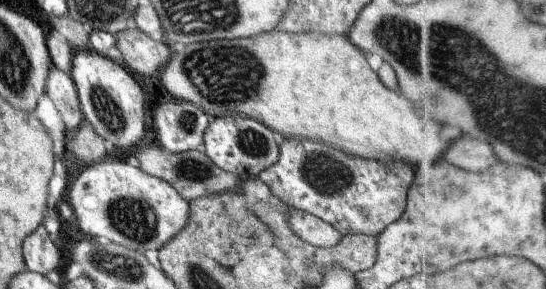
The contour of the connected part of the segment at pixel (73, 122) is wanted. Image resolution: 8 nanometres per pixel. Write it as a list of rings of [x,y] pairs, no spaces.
[[[51,63],[45,89],[61,113],[67,133],[75,131],[81,125],[84,117],[72,77]]]

